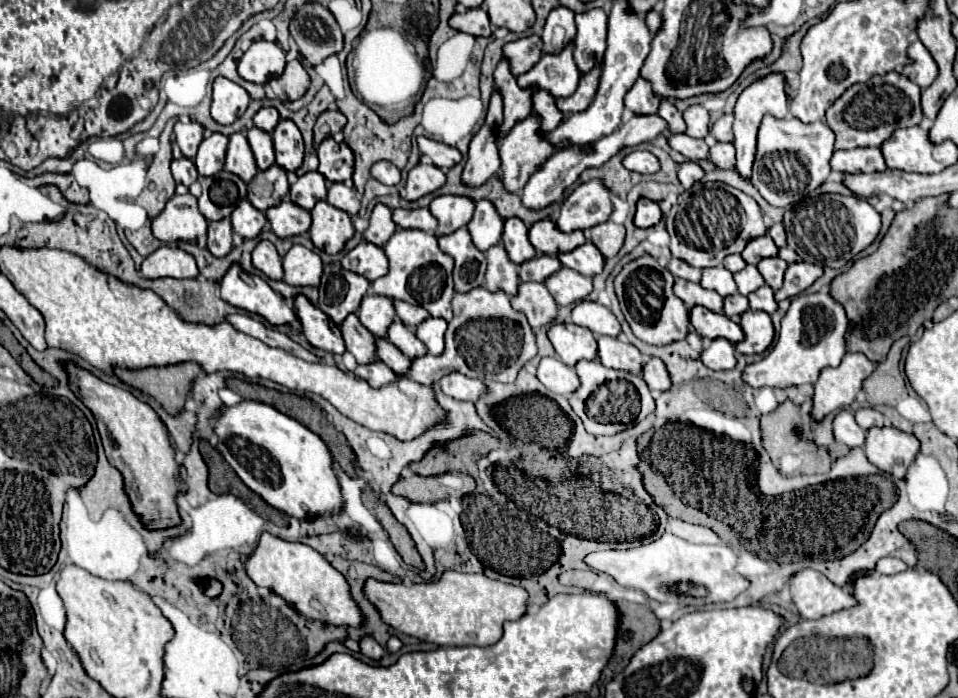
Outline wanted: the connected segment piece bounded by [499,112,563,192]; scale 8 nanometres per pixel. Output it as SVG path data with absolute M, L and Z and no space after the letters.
M535 112L529 114L523 122L517 122L507 132L507 136L499 142L501 180L503 180L505 188L511 192L521 192L523 186L527 184L527 178L531 178L531 170L535 170L535 166L539 166L539 162L547 162L547 158L551 158L551 154L555 154L559 150L563 150L563 148L551 146L551 142L547 142L547 134L541 130L541 122Z

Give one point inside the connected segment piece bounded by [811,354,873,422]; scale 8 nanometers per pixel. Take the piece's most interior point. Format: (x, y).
(835, 388)

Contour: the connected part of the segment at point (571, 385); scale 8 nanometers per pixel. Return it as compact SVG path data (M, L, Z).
M557 356L541 358L541 362L537 366L537 378L551 392L563 394L563 396L569 396L579 386L579 378L577 378L575 370L563 362L559 362Z

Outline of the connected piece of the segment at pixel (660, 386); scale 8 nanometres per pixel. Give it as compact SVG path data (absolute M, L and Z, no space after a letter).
M649 358L643 364L643 380L651 390L667 390L669 388L669 374L665 364L659 358Z

